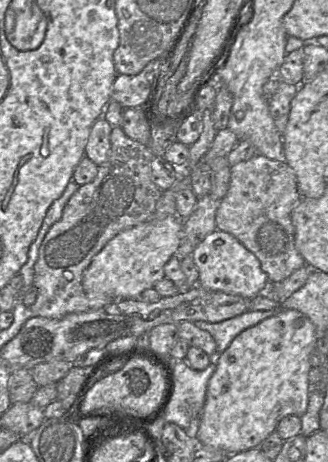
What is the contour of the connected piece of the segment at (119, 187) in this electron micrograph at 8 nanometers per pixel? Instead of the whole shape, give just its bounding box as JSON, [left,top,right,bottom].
[29,126,162,319]

